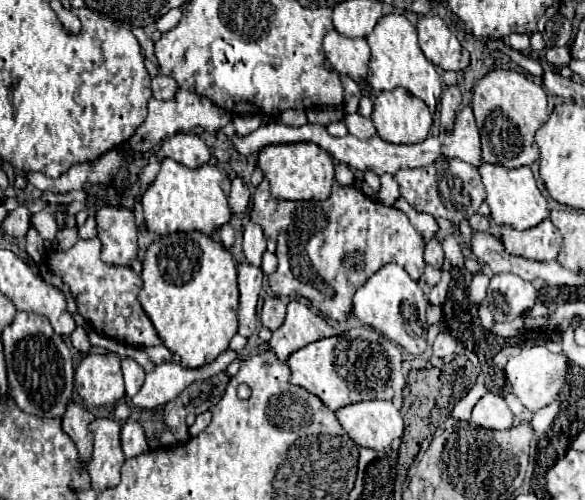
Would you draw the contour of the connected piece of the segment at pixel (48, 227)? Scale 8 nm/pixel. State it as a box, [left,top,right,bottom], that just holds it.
[34,209,62,241]

